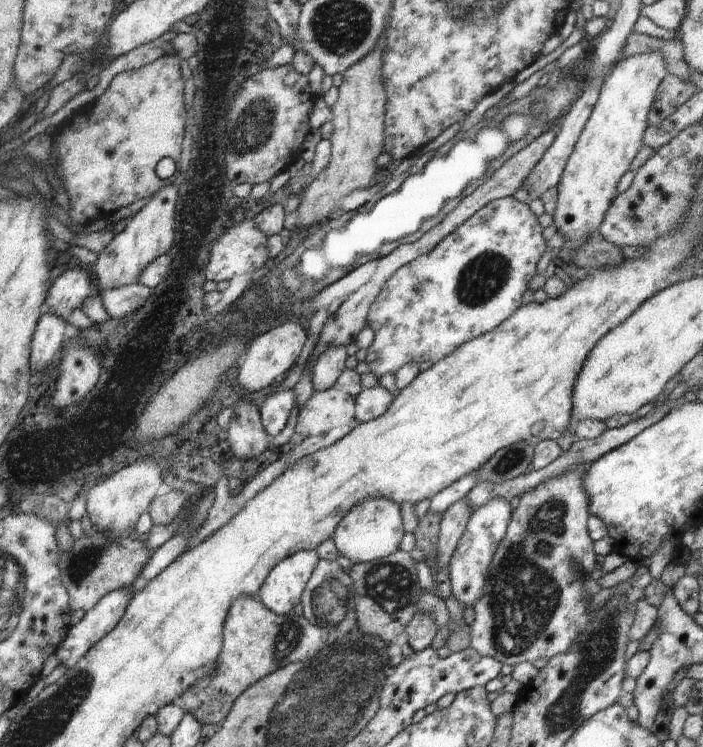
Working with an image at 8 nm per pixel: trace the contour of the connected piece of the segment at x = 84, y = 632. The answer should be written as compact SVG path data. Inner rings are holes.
M128 586L106 594L92 610L86 612L76 626L71 626L56 652L60 665L67 669L74 668L96 642L100 642L114 630L126 613L131 600L130 594L132 592Z

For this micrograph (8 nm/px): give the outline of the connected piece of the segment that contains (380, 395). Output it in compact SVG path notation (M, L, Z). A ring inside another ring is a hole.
M380 385L363 389L362 393L355 397L355 418L360 423L379 418L388 411L393 398L393 395Z

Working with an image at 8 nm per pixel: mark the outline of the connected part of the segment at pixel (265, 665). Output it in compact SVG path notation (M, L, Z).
M238 596L224 622L222 651L216 660L216 670L182 694L183 710L196 716L202 725L218 726L244 690L278 668L313 658L328 646L328 633L329 628L311 624L304 616L296 616L294 611L274 614L257 596Z

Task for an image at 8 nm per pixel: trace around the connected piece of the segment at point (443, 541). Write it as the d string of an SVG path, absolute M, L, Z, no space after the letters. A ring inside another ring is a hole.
M466 498L452 504L444 512L440 524L440 534L438 534L438 546L436 546L436 550L438 550L437 571L446 568L450 563L471 514L472 510L470 510L470 504Z

